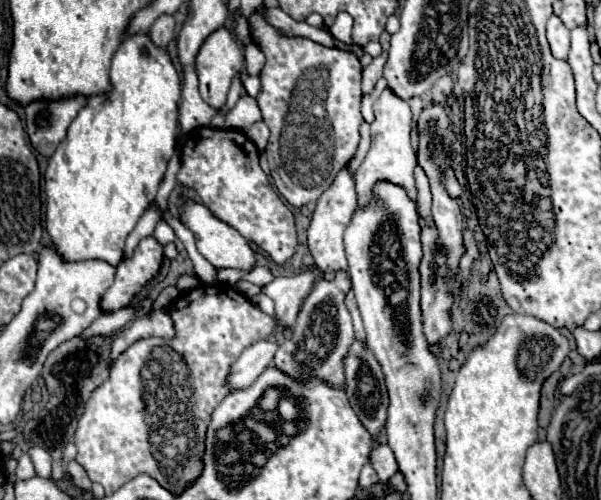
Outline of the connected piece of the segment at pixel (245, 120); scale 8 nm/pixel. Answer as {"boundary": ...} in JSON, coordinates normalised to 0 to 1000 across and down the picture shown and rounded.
{"boundary":[[[409,188],[399,192],[396,220],[389,220],[389,224],[386,228],[376,228],[376,256],[413,264],[423,244],[436,240],[436,228],[433,228],[433,216],[429,216],[426,200],[416,196],[416,192],[409,192]]]}

